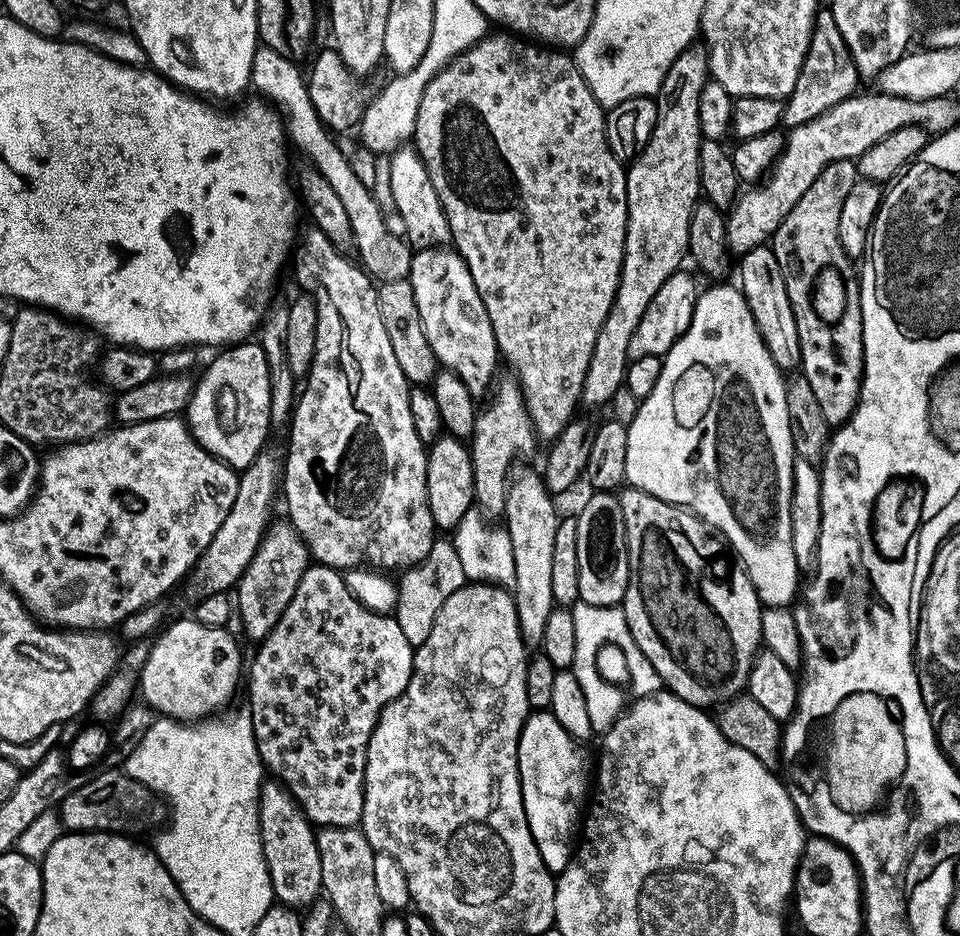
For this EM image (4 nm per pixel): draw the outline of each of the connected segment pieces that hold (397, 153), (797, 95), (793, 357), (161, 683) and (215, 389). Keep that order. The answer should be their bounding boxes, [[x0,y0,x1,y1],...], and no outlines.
[[387,147,451,250],[785,7,862,122],[738,243,799,374],[138,618,242,722],[186,342,273,470]]

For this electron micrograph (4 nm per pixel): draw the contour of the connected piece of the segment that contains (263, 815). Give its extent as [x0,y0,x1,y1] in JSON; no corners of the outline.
[258,778,321,909]

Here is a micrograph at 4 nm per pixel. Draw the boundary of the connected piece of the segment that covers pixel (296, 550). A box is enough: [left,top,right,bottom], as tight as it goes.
[234,522,309,642]

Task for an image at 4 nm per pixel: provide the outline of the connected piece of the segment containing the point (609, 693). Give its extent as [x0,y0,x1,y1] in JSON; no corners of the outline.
[571,603,658,734]

